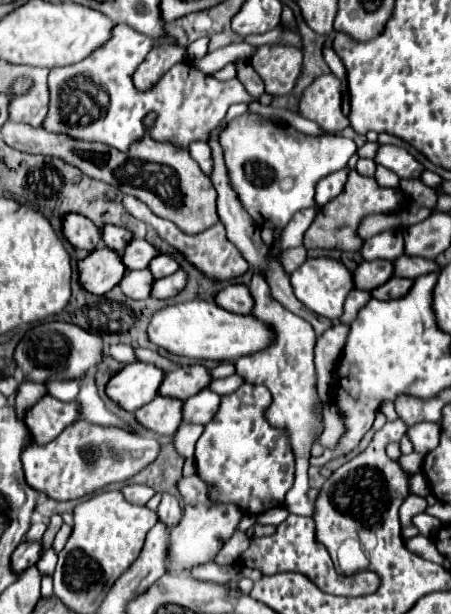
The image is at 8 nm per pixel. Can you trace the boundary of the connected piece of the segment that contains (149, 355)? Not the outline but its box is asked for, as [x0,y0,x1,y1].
[134,348,170,370]

